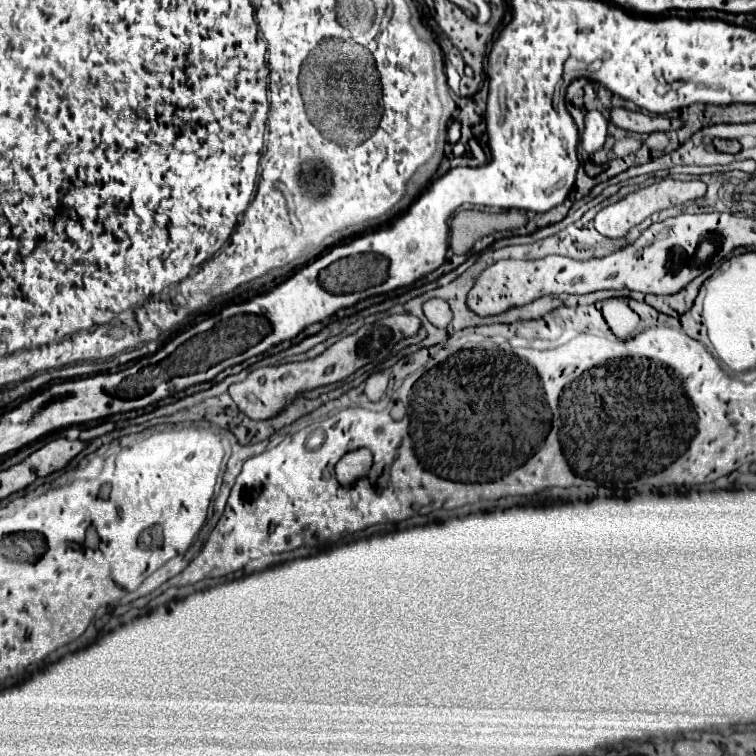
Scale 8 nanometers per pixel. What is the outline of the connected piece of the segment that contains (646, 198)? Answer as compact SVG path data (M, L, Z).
M660 180L648 188L640 188L632 194L628 194L626 198L622 198L616 204L610 204L606 208L602 208L596 218L594 218L594 228L606 236L606 238L624 238L628 234L628 230L636 224L640 224L642 220L646 220L650 214L660 212L664 208L672 208L672 206L680 206L688 200L696 200L702 198L706 194L706 184L700 180L690 180L690 182L680 182L680 180Z

